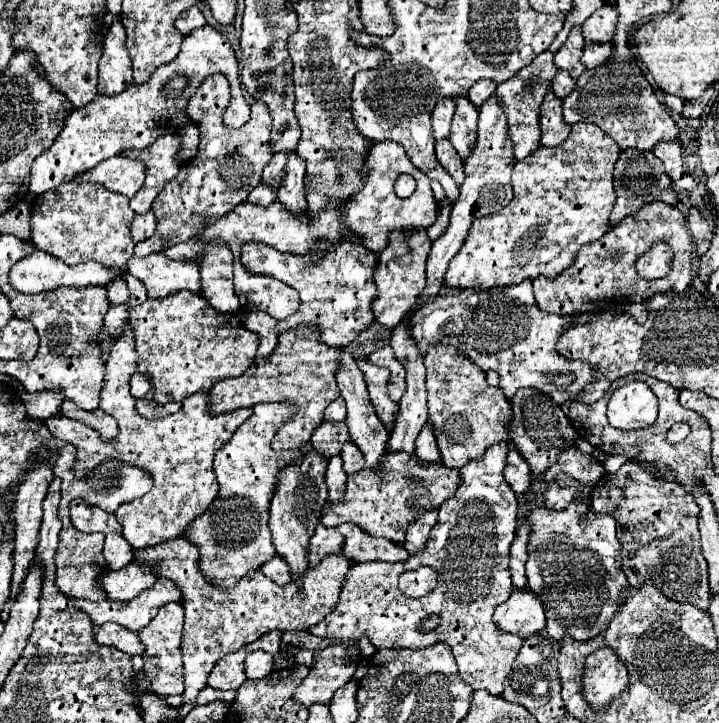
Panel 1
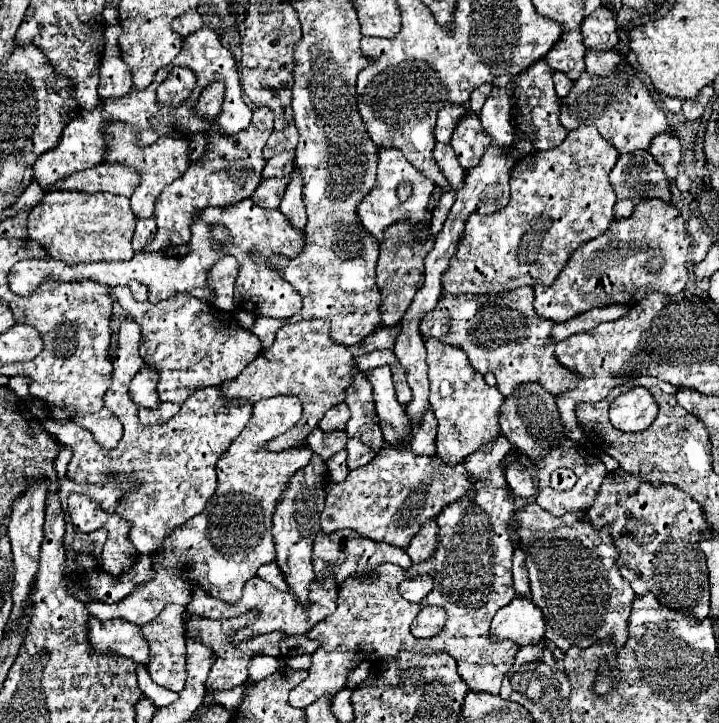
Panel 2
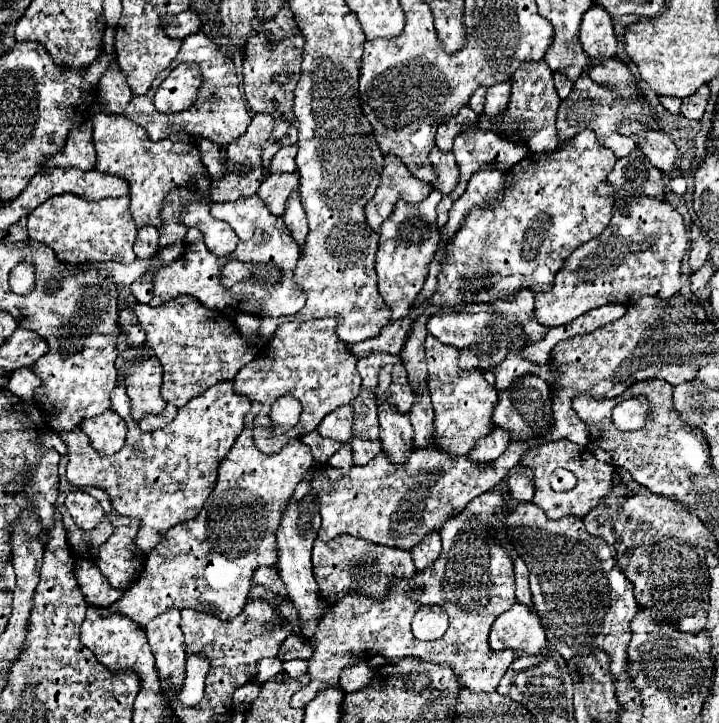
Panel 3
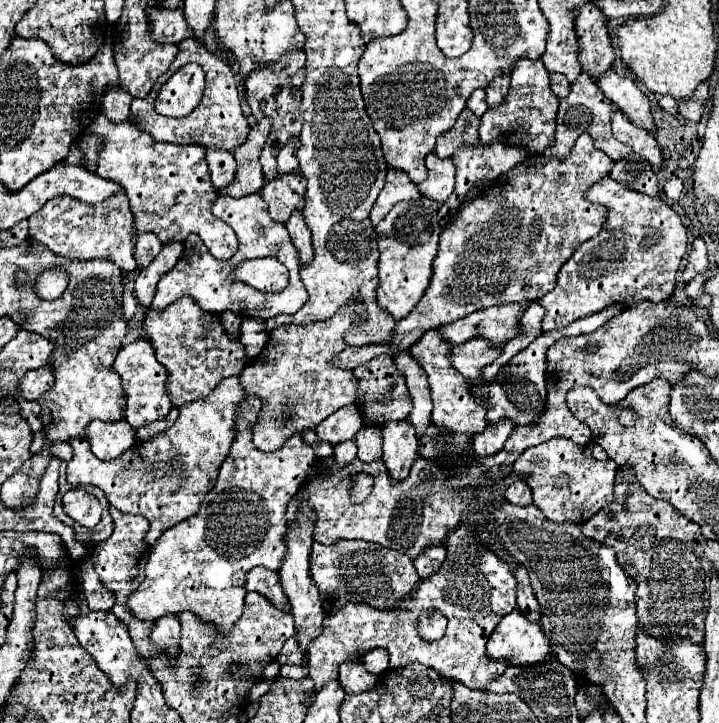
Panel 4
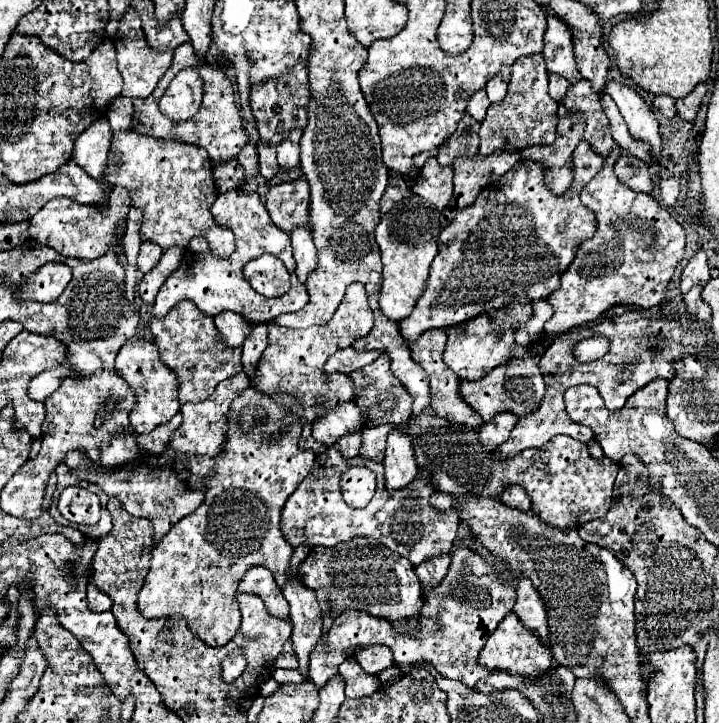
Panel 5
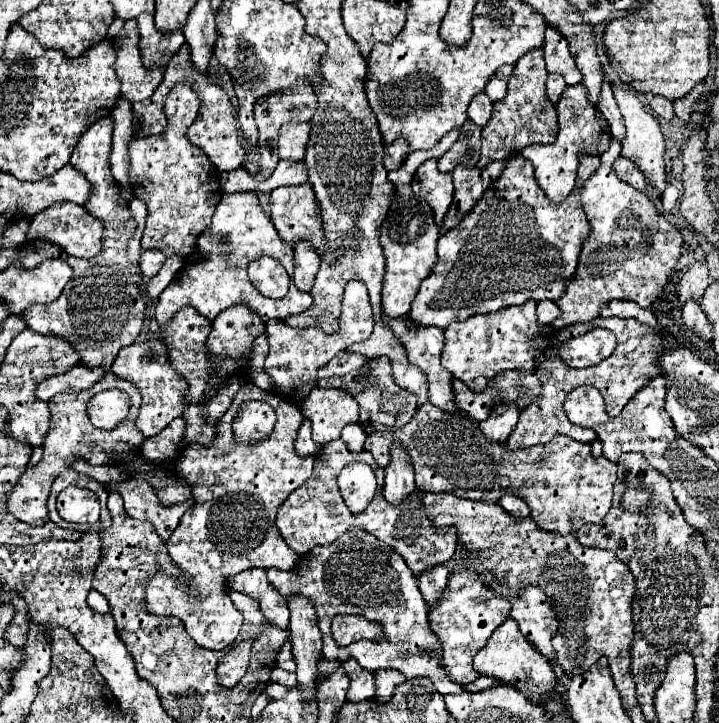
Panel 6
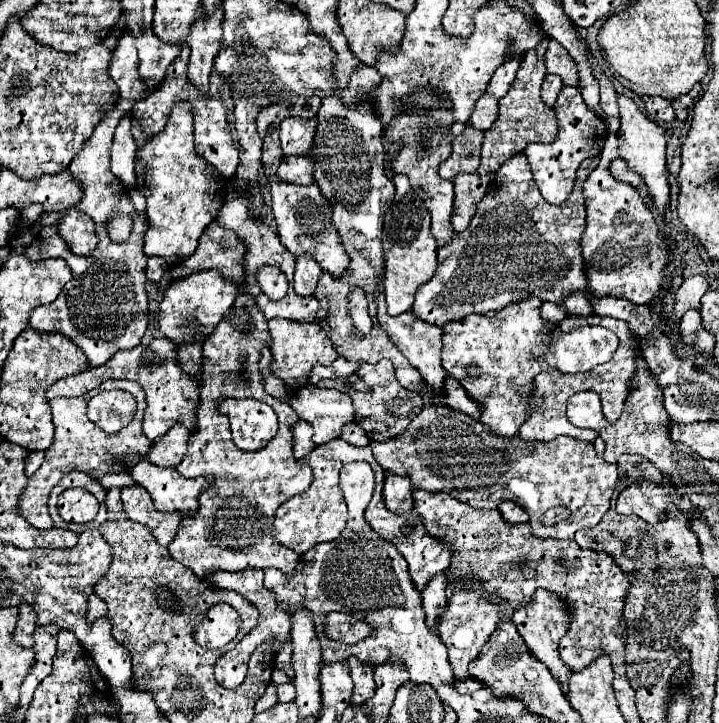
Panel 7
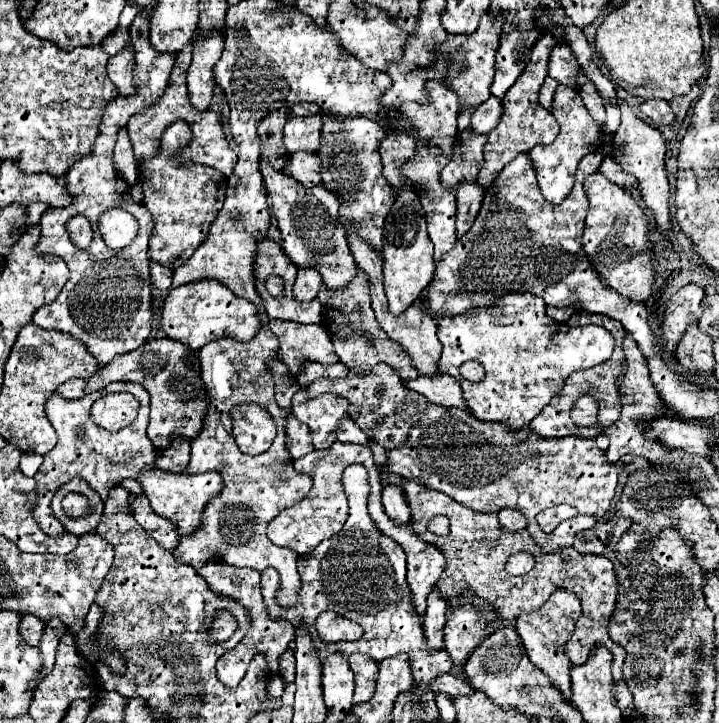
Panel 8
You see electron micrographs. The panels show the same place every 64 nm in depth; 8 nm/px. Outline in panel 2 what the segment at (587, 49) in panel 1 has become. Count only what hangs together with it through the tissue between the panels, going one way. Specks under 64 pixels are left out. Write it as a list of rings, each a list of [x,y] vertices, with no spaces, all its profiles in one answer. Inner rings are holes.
[[[588,48],[584,62],[586,62],[586,70],[590,74],[602,76],[604,72],[614,72],[614,68],[620,62],[620,54],[616,48],[612,48],[612,50],[590,50]]]

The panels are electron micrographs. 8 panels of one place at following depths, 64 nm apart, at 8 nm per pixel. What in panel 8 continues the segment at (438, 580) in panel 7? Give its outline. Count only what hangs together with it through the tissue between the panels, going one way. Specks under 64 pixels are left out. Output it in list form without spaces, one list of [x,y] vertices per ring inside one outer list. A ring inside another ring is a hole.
[[[432,588],[432,592],[428,594],[428,608],[424,614],[424,632],[428,636],[428,644],[432,644],[432,648],[442,648],[442,628],[446,622],[446,600],[440,596],[438,588]]]

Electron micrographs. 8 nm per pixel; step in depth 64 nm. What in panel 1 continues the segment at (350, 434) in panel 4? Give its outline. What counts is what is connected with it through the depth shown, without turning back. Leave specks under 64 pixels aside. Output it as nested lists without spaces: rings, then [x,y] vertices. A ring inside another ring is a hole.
[[[336,398],[332,400],[332,404],[326,408],[326,414],[324,414],[324,420],[344,420],[346,418],[346,408],[344,408],[344,398]]]

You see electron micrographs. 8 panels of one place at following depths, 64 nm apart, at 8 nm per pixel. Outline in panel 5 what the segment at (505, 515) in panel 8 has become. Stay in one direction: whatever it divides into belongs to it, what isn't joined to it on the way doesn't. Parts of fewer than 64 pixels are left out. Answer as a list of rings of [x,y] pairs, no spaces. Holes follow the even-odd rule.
[[[518,484],[506,488],[506,490],[502,492],[500,500],[502,500],[504,504],[508,504],[510,508],[518,508],[518,510],[530,510],[530,506],[532,506],[530,496],[528,496],[528,494],[524,492],[524,488],[518,486]]]

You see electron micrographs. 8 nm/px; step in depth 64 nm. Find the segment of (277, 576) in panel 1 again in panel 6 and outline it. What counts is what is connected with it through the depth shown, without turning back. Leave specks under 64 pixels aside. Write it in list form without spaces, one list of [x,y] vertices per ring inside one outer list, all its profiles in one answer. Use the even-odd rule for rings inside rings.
[[[250,568],[240,572],[240,576],[228,580],[232,590],[238,590],[242,594],[248,594],[260,602],[260,608],[264,616],[270,620],[270,624],[276,624],[280,628],[288,628],[288,604],[284,596],[268,582],[264,568]]]

